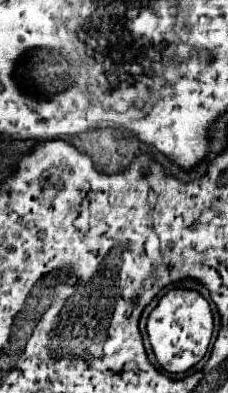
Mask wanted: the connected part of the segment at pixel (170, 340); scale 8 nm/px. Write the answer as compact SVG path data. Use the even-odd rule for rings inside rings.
M172 288L168 290L148 318L148 338L158 364L166 372L186 372L200 362L212 338L212 310L198 290Z

